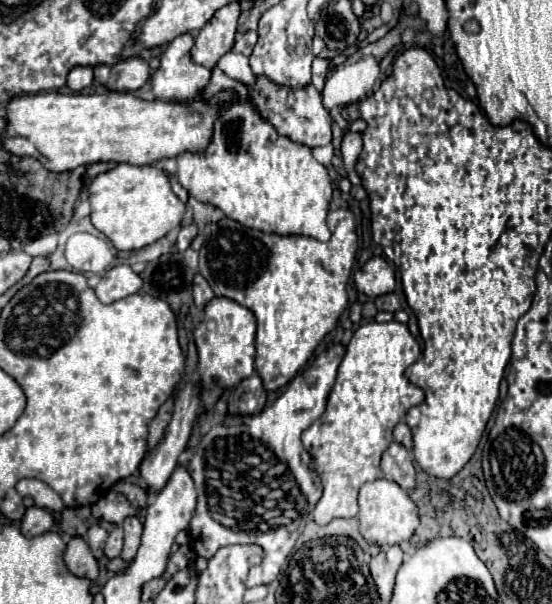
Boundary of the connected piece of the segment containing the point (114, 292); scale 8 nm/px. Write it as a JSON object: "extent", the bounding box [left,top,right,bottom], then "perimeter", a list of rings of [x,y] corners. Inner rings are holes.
{"extent":[95,265,143,303],"perimeter":[[[117,265],[101,277],[99,285],[95,287],[95,293],[103,303],[113,303],[133,293],[139,293],[141,287],[143,279],[129,265]]]}

